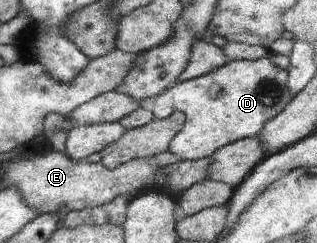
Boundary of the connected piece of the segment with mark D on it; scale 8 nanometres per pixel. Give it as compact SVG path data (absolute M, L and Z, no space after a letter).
M265 54L252 61L230 60L209 74L183 82L177 80L171 88L165 89L159 96L153 97L151 112L155 118L163 119L166 115L176 111L181 111L186 116L184 126L173 137L169 151L177 154L183 161L196 161L211 157L217 150L231 145L236 140L259 135L264 126L277 114L283 112L289 101L295 96L291 87L288 86L288 69L276 65L272 58L273 56Z

